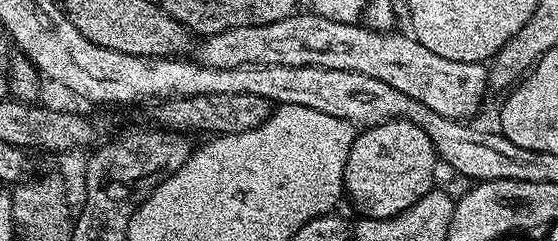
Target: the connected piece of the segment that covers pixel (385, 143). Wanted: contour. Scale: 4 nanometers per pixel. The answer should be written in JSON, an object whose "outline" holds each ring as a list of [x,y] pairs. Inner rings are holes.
{"outline":[[[392,119],[355,134],[344,169],[344,191],[363,216],[393,219],[433,188],[436,165],[438,157],[424,129],[406,119]]]}

